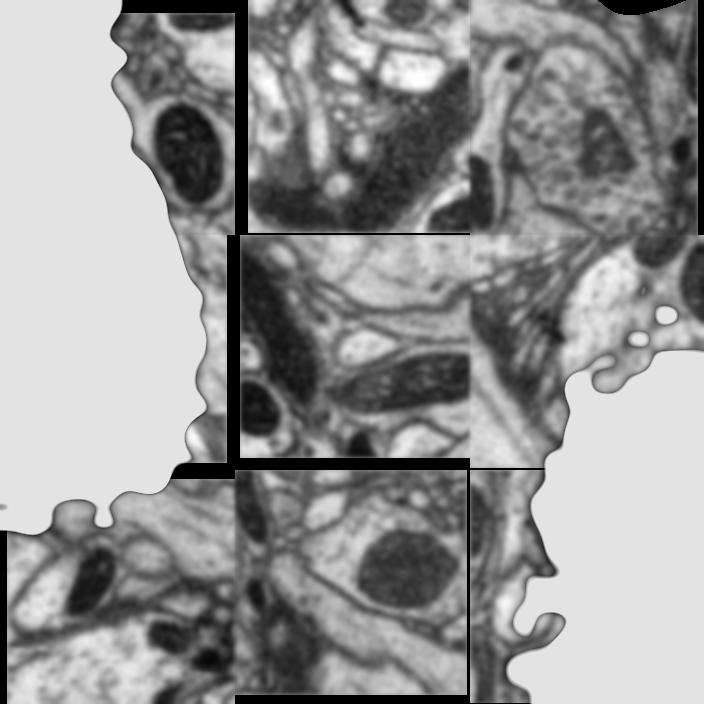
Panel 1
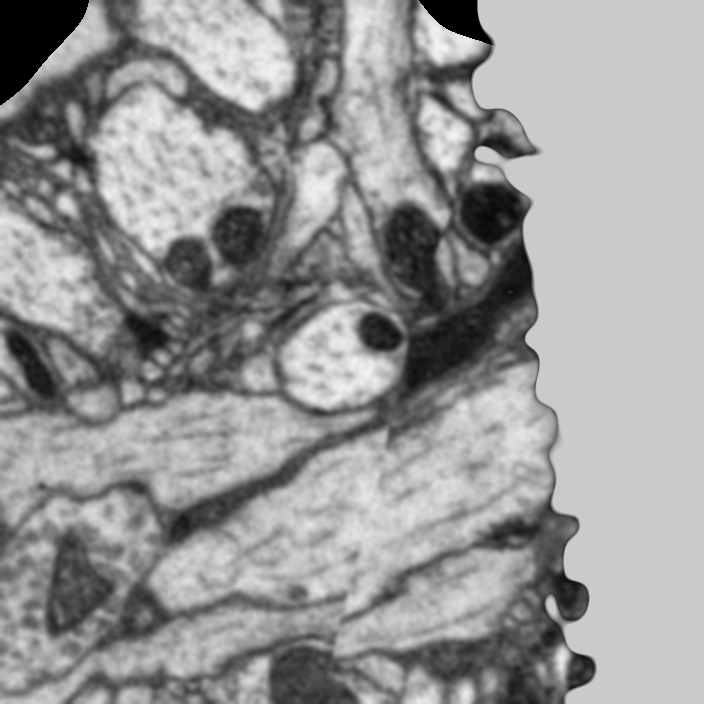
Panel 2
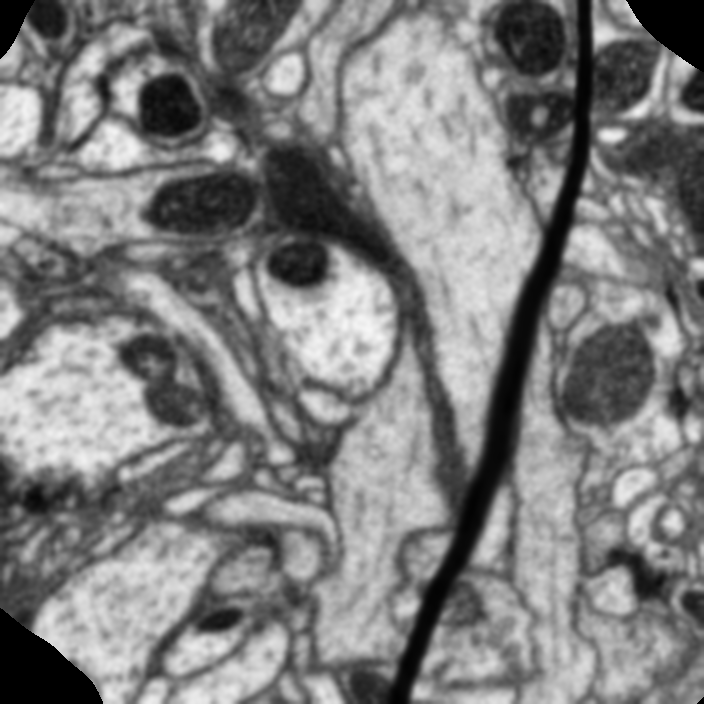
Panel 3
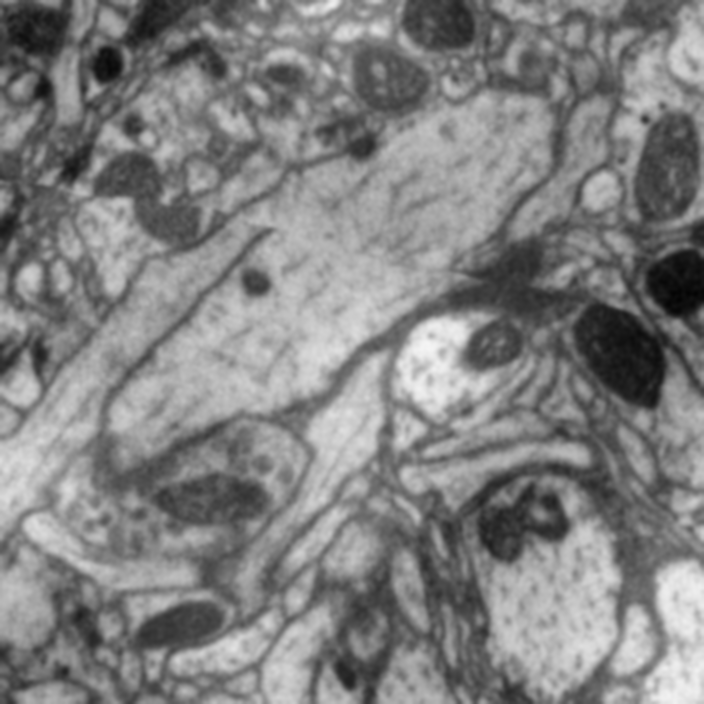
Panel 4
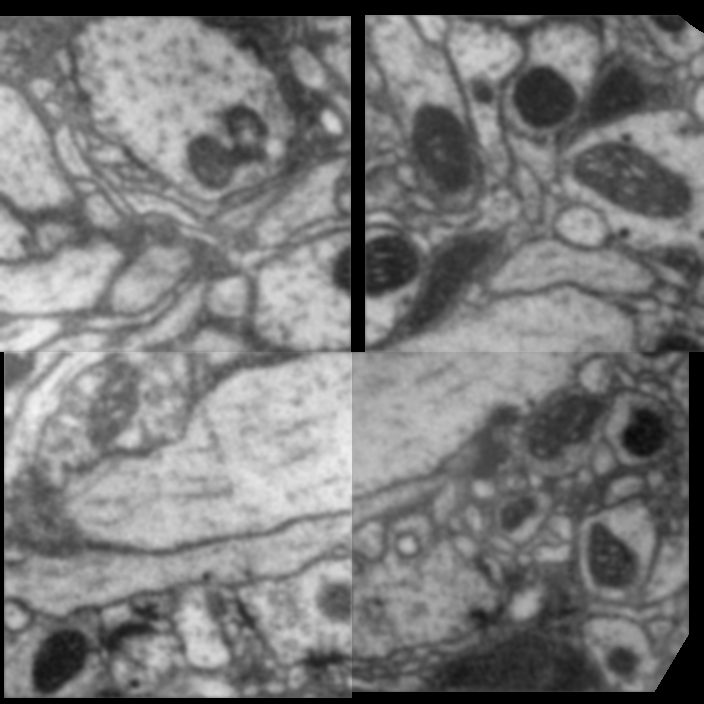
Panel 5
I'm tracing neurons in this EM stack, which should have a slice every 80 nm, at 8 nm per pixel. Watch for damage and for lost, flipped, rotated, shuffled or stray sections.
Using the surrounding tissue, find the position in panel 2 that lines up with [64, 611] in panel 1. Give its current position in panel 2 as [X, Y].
[14, 345]

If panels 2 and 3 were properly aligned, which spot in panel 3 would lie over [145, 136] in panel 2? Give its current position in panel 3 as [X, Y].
[37, 407]

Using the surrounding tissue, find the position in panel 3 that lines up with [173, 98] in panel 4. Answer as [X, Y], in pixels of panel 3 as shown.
[632, 265]

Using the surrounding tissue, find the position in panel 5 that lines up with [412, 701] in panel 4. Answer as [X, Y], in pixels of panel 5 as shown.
[32, 183]

